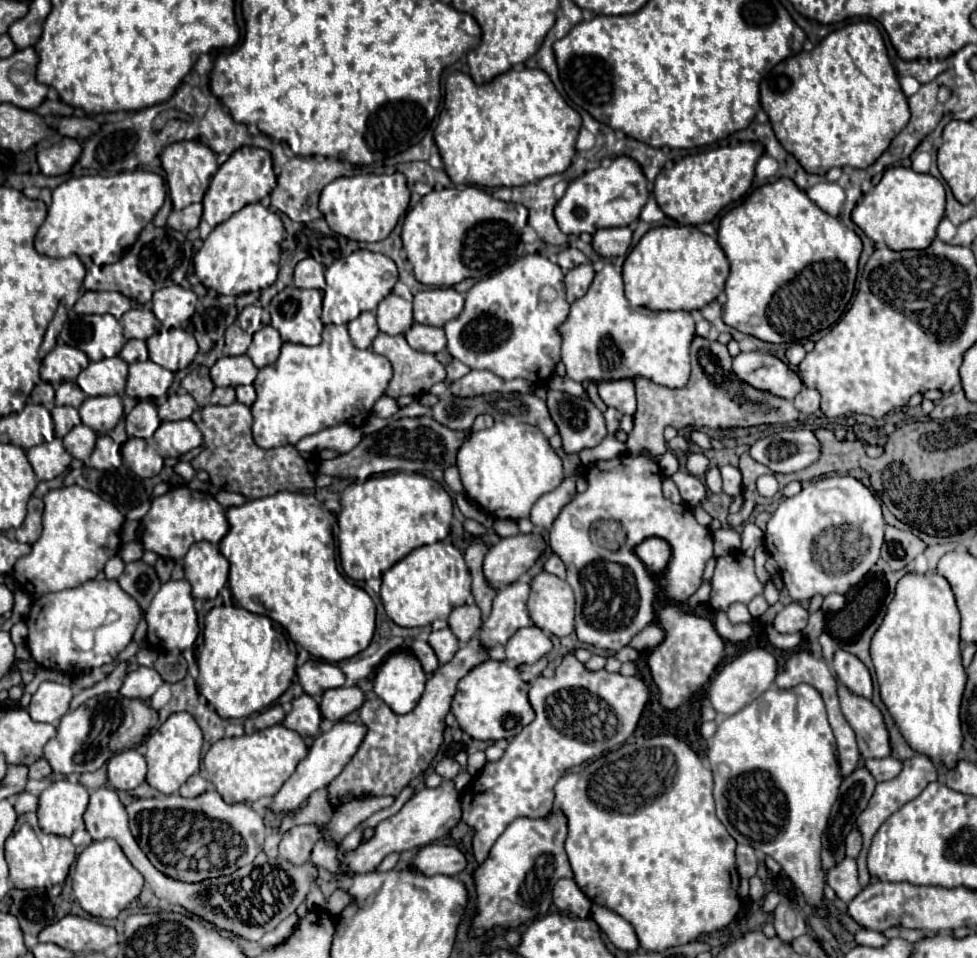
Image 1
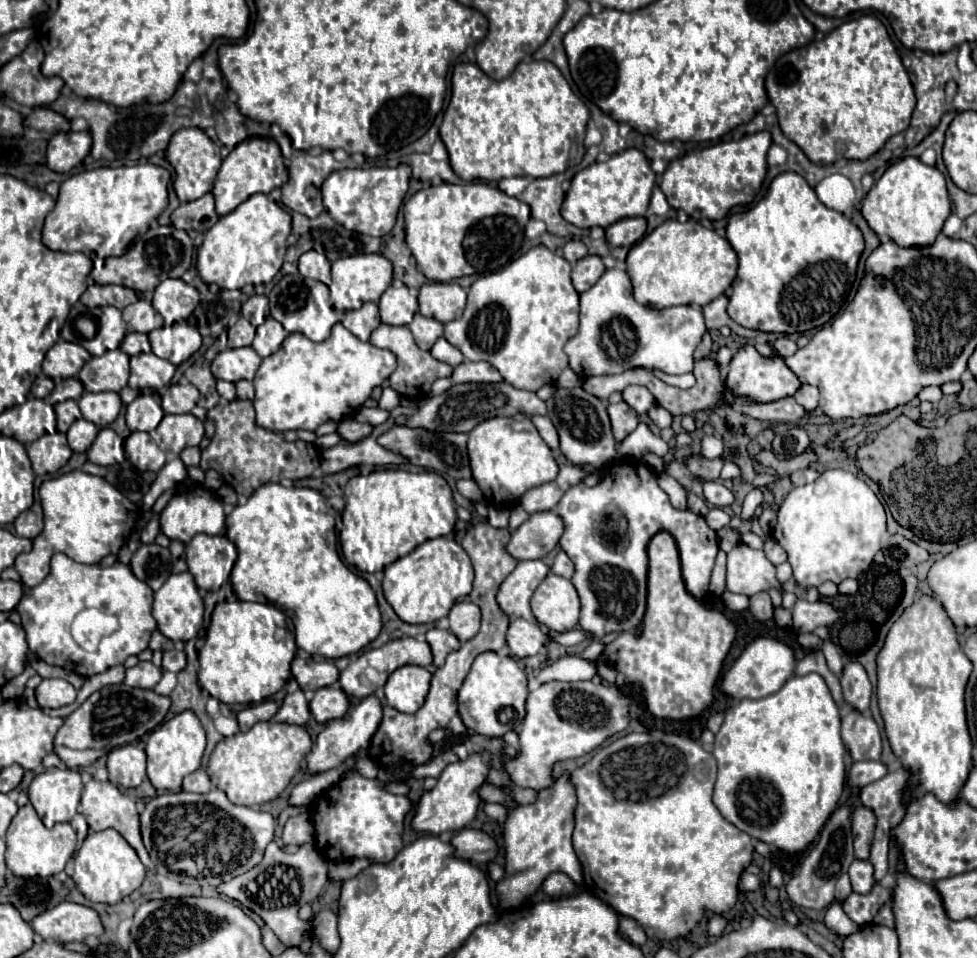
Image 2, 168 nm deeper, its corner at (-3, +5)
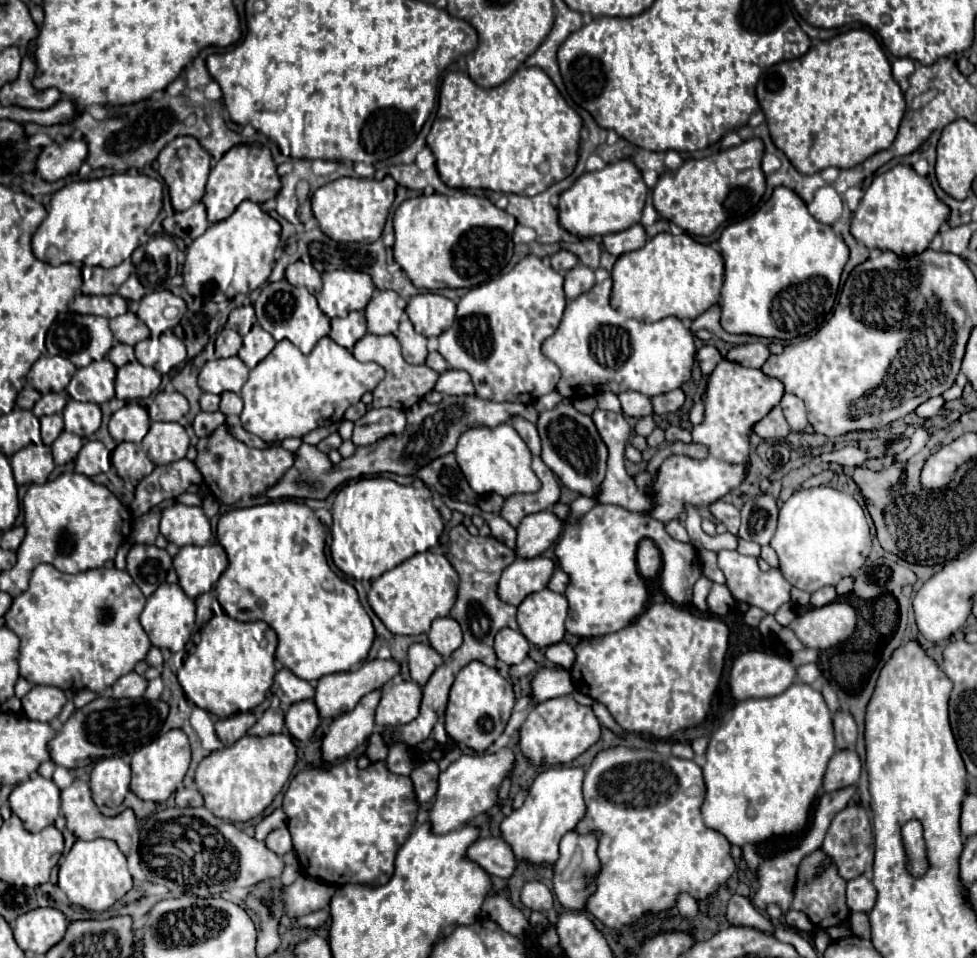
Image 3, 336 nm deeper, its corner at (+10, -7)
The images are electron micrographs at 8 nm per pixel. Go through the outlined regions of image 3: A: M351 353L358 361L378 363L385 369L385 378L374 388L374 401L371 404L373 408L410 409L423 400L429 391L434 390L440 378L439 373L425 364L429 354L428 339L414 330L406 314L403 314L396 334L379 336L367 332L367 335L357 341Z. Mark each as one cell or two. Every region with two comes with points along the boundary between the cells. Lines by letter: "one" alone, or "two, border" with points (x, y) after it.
A: two, border (395, 334), (402, 357), (412, 364), (424, 364)

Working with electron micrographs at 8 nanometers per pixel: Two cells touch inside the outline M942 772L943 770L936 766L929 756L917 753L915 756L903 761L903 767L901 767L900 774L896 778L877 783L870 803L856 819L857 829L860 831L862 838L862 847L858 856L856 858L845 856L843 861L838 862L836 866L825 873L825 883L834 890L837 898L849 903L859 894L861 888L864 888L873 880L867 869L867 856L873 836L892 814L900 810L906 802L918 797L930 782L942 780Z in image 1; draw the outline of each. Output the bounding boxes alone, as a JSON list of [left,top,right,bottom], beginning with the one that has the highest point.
[[855,753,943,888],[825,856,860,903]]

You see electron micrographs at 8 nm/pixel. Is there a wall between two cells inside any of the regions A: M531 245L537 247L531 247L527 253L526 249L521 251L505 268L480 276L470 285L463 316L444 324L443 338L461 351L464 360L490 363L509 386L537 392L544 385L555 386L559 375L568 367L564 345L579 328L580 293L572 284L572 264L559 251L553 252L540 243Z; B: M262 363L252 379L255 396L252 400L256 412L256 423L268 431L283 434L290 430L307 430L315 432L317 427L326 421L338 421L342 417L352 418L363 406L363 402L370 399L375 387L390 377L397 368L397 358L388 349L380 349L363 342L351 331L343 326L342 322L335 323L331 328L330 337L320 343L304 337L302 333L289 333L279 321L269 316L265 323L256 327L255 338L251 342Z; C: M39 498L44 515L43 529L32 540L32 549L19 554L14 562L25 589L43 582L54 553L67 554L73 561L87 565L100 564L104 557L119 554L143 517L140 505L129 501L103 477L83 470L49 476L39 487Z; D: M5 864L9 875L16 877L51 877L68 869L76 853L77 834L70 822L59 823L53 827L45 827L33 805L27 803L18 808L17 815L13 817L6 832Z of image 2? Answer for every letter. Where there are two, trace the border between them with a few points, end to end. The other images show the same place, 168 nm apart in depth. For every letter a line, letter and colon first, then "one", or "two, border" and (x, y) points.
A: one
B: two, border (289, 333), (276, 351), (262, 358)
C: one
D: one

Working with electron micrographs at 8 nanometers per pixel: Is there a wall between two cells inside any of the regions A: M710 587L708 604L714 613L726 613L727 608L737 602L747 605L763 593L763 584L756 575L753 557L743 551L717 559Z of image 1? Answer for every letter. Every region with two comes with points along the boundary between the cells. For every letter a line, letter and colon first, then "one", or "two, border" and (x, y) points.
A: one

